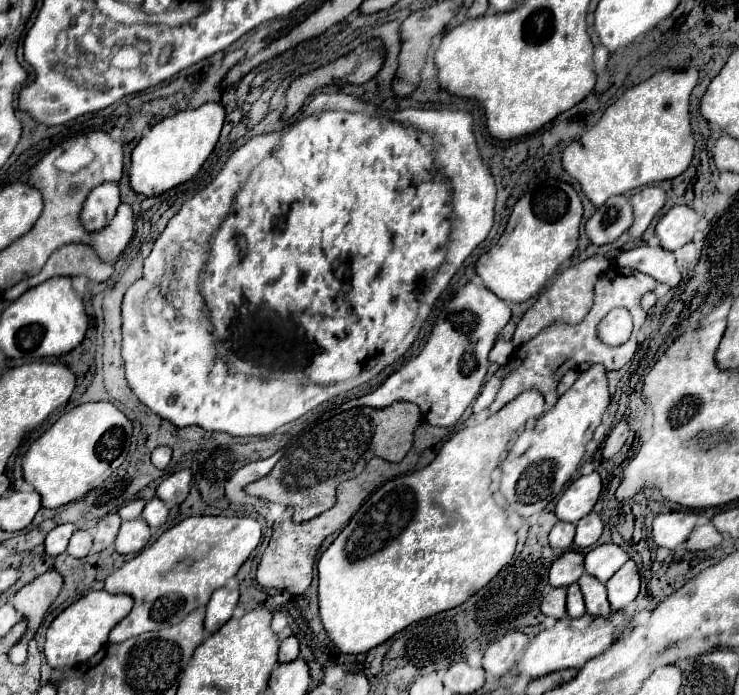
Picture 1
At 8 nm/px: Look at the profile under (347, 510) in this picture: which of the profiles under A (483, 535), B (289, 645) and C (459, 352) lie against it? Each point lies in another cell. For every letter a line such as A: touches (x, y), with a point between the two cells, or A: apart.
A: touches (371, 495)
B: apart
C: touches (434, 425)

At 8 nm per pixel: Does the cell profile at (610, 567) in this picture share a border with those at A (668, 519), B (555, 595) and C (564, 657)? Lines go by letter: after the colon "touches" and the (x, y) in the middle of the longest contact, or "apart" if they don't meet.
A: apart
B: apart
C: apart

